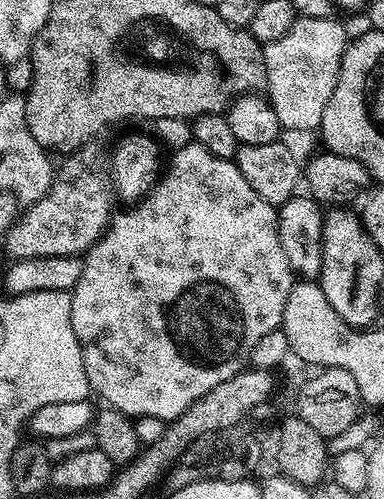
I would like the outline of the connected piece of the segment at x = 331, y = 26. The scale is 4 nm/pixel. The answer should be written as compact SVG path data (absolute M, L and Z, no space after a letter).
M301 16L278 42L263 45L268 79L266 99L274 114L278 114L278 122L285 133L315 133L320 127L322 110L326 110L326 102L330 102L330 94L334 94L344 49L350 43L350 35L338 21Z

